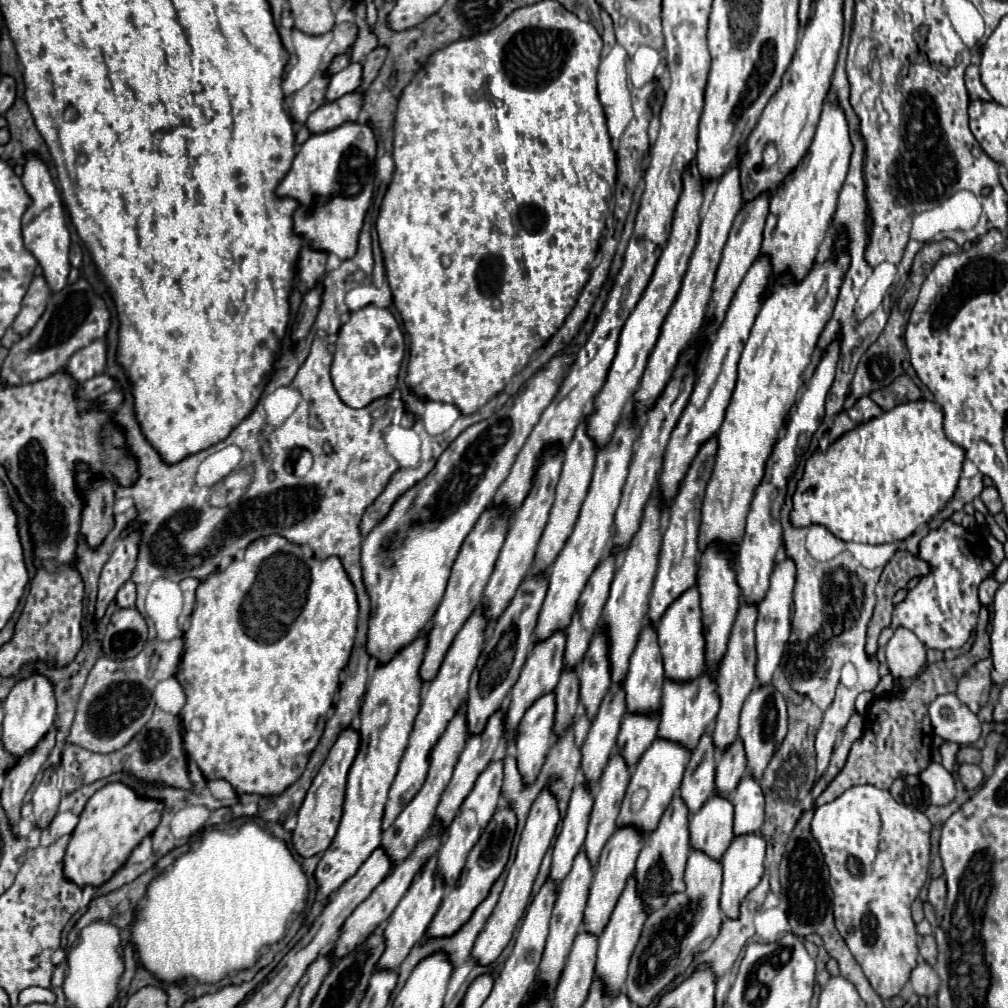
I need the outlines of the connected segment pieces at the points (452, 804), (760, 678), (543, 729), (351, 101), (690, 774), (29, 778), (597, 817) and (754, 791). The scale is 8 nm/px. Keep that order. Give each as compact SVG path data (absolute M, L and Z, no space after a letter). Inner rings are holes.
M495 712L495 716L491 716L491 720L487 722L487 728L485 728L479 736L469 736L467 746L465 746L465 750L461 752L461 758L459 758L459 762L457 762L457 766L455 766L453 778L451 778L449 786L445 788L445 792L443 792L441 800L439 800L437 812L435 812L435 820L441 824L441 830L443 830L443 832L445 832L445 830L449 828L449 824L453 822L453 818L455 818L455 814L459 812L463 800L465 800L467 794L471 792L477 776L491 764L493 754L495 754L495 748L497 748L497 744L501 742L501 736L503 736L503 714L501 714L501 712Z
M783 560L775 566L775 572L771 576L771 586L767 590L765 600L757 606L759 608L759 616L757 616L757 624L755 624L755 646L757 646L757 682L761 686L771 684L771 676L775 672L775 668L781 662L781 654L785 650L785 644L789 640L789 632L791 632L791 592L793 592L793 584L795 584L795 564L791 560Z
M555 694L541 696L523 716L517 734L517 768L523 784L531 786L545 762L553 742L555 720Z
M351 92L351 94L345 94L345 96L337 98L335 102L327 102L323 106L319 106L307 118L305 124L307 124L311 134L327 132L331 128L341 126L343 122L355 122L361 106L363 106L363 94L361 92Z
M705 734L693 750L679 794L691 816L715 794L715 746L709 734Z
M51 728L43 736L43 740L33 750L29 750L15 764L15 768L5 776L5 784L3 784L3 790L1 790L1 802L3 802L3 808L9 816L9 822L13 824L13 834L19 834L17 824L21 820L19 808L23 804L23 796L29 790L29 786L33 784L37 772L43 768L51 750L55 748L55 734L57 734L57 730Z
M613 754L599 780L599 792L593 794L593 810L589 816L587 838L583 844L583 852L589 858L591 868L597 866L603 844L617 830L617 814L627 790L629 776L631 770L623 762L623 758L619 754Z
M747 774L747 778L739 782L735 792L731 792L731 804L735 810L735 822L733 822L735 836L753 834L761 830L765 798L751 774Z

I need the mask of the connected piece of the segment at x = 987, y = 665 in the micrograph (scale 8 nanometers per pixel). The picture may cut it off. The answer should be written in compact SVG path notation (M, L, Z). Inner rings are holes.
M981 660L977 664L973 664L963 678L957 684L957 698L969 706L971 712L979 712L987 700L989 700L989 692L991 692L991 660Z

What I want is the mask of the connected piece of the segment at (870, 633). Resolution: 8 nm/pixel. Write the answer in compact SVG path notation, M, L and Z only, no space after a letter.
M899 550L883 568L883 574L877 584L877 606L873 610L873 618L867 628L867 646L865 652L869 658L877 652L877 638L885 626L891 622L893 612L893 596L897 590L907 588L911 578L917 578L921 574L927 574L929 568L923 560L911 556L907 550Z

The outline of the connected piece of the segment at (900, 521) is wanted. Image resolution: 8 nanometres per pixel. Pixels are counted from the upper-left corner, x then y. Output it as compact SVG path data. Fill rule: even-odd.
M929 400L899 404L839 436L827 452L813 452L791 498L791 524L821 524L843 542L905 540L953 498L963 460L965 452L943 432L941 406Z

